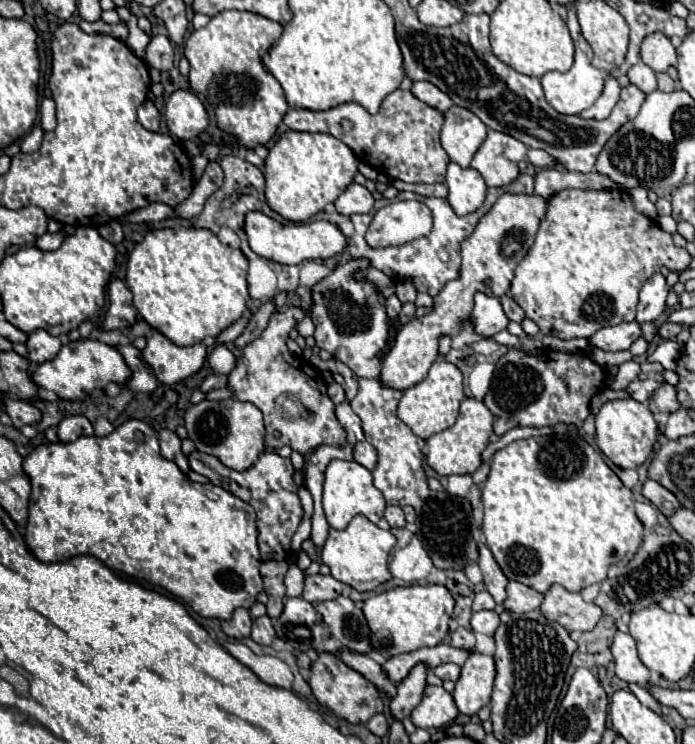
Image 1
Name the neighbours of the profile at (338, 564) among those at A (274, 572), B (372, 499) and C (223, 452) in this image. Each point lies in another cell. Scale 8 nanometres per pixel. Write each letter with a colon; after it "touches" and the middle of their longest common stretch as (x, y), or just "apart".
A: apart
B: touches (351, 520)
C: apart

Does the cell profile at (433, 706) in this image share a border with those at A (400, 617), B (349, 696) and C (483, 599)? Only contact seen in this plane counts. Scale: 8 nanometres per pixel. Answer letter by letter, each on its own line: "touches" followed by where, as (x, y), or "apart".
A: apart
B: apart
C: apart

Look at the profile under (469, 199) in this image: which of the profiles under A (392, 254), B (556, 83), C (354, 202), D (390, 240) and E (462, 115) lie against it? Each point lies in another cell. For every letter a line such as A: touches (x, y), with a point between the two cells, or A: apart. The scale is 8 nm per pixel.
A: touches (470, 212)
B: apart
C: apart
D: apart
E: touches (459, 165)

